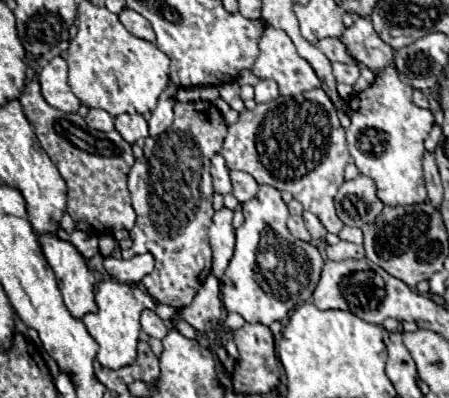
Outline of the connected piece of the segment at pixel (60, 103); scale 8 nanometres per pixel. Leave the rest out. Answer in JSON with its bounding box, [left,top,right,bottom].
[38,56,80,112]

